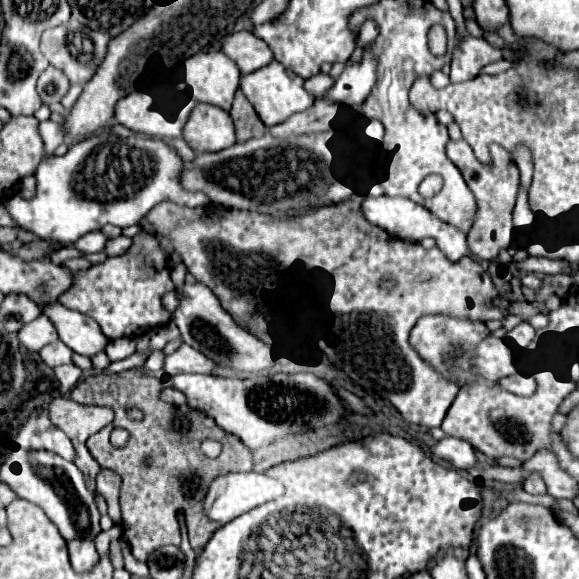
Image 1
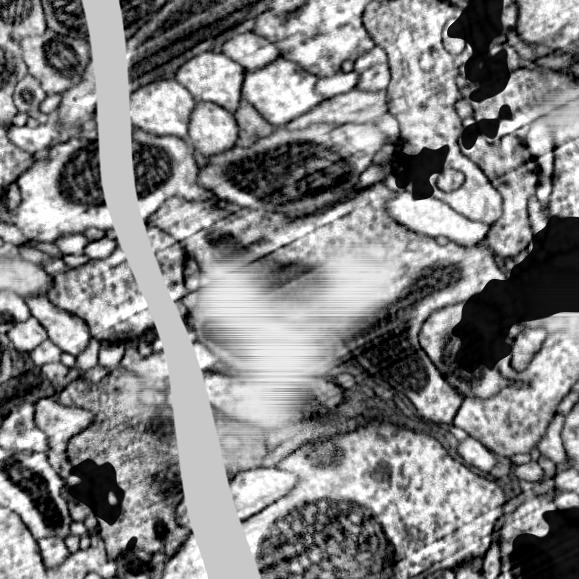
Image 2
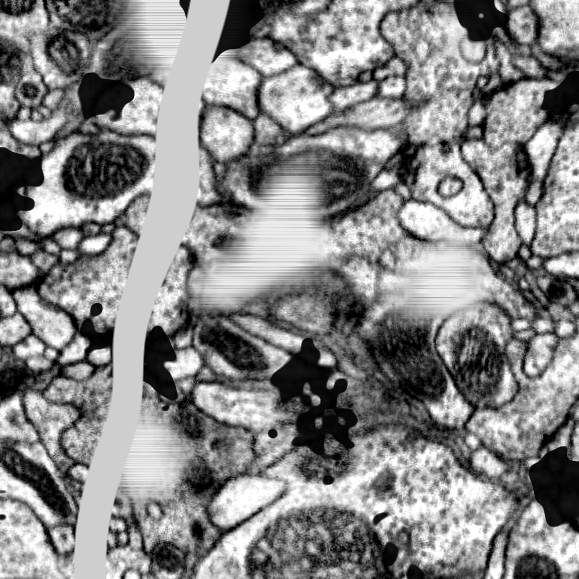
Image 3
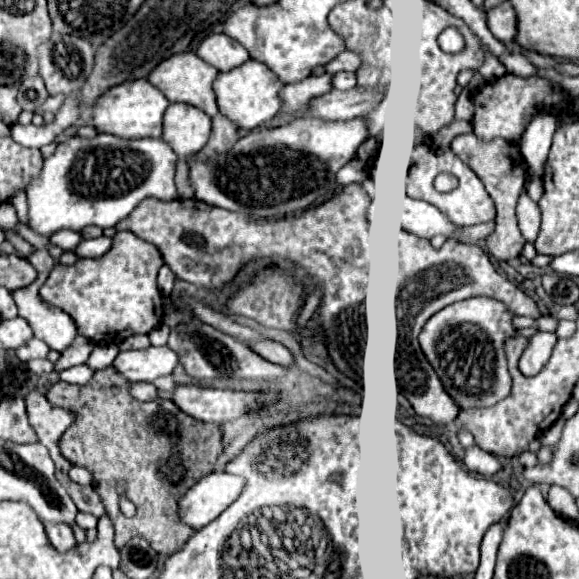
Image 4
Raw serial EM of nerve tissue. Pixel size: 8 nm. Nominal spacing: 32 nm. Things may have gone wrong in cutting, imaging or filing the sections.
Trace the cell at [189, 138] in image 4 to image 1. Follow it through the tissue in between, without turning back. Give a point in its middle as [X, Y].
[210, 129]

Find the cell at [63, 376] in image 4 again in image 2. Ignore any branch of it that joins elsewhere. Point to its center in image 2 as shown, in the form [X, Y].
[95, 375]

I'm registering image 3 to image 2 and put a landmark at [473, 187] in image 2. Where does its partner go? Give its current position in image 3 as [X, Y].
[469, 194]

